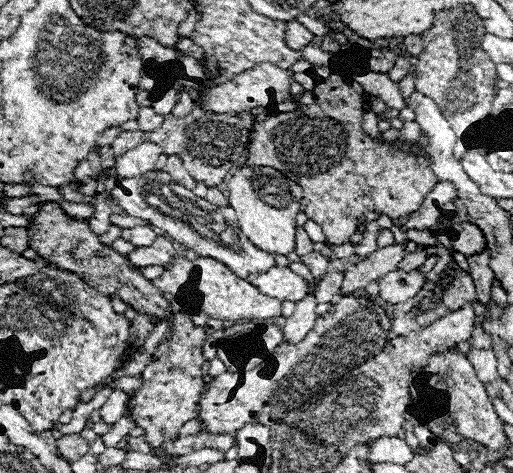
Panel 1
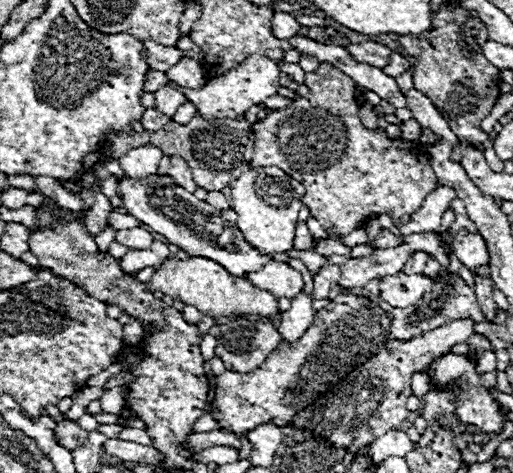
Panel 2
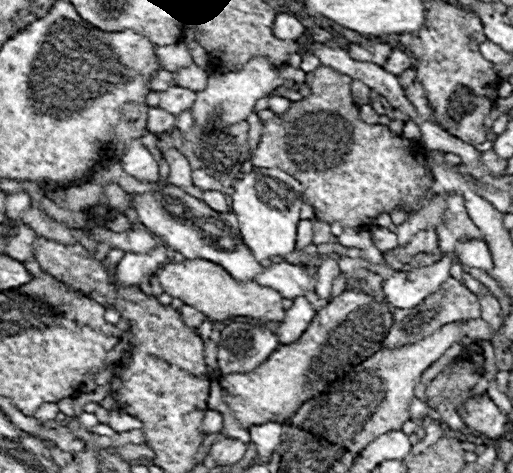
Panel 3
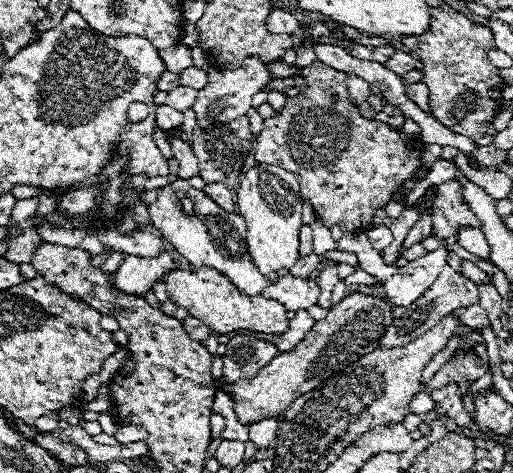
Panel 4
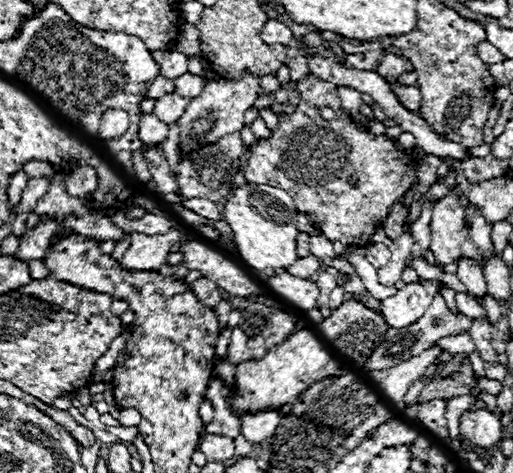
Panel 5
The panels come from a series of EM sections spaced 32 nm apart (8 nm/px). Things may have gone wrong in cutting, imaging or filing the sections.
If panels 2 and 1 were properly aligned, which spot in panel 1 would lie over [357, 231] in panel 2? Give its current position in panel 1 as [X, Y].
[357, 232]

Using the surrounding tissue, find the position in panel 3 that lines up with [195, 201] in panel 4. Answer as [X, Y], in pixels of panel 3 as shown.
[186, 206]

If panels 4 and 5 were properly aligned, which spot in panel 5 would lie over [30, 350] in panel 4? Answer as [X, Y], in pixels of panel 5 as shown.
[46, 342]

